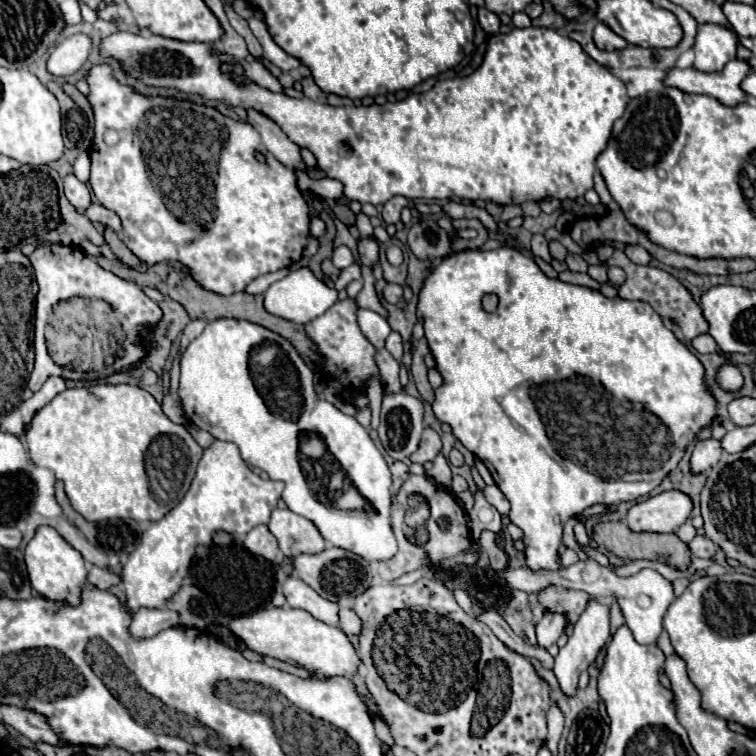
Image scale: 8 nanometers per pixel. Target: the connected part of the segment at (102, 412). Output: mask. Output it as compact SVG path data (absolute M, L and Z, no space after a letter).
M98 383L90 387L72 387L58 393L48 405L34 413L22 437L28 445L30 459L40 467L48 467L58 481L64 481L64 491L72 507L86 521L160 521L186 495L194 479L196 465L202 457L202 447L194 441L186 427L172 423L148 391L126 383Z

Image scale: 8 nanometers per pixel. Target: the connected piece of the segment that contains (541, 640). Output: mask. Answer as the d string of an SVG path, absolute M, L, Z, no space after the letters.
M544 613L544 617L536 625L538 645L544 649L550 649L550 645L554 645L558 641L558 637L564 633L564 627L566 627L566 619L562 615Z

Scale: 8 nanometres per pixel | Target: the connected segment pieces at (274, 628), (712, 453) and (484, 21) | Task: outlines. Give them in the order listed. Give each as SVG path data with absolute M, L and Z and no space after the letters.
M288 605L286 607L266 607L252 615L230 621L228 629L232 631L232 635L242 639L248 649L252 649L260 655L268 655L268 657L304 667L310 673L318 673L324 677L336 677L336 675L350 677L356 673L358 655L356 655L352 643L348 641L348 637L338 627L320 623L306 611L292 609Z
M712 437L696 441L696 447L694 447L692 459L690 459L692 471L694 473L708 473L720 461L720 455L722 455L720 441L716 441Z
M480 7L480 9L478 9L478 23L482 25L482 29L484 29L486 33L498 33L498 29L500 29L500 19L498 19L498 15L492 13L492 11L488 11L486 7Z

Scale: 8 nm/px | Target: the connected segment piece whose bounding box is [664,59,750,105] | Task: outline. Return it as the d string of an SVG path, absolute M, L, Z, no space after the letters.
M734 59L724 65L722 71L716 73L704 73L694 67L688 69L670 69L666 71L664 85L676 87L684 93L696 93L696 95L710 95L718 99L724 105L738 105L746 99L746 93L740 91L740 81L750 73L750 67L746 61Z

